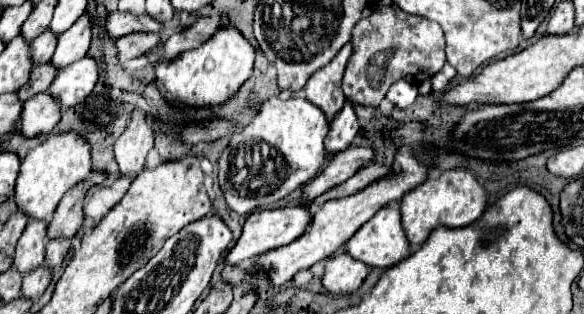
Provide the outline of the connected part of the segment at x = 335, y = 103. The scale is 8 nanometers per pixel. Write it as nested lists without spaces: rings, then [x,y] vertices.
[[[346,44],[330,64],[314,72],[314,76],[310,76],[310,80],[306,82],[306,100],[322,108],[322,112],[326,112],[326,120],[332,120],[346,102],[346,96],[342,92],[342,72],[352,54],[350,48],[352,46]]]

